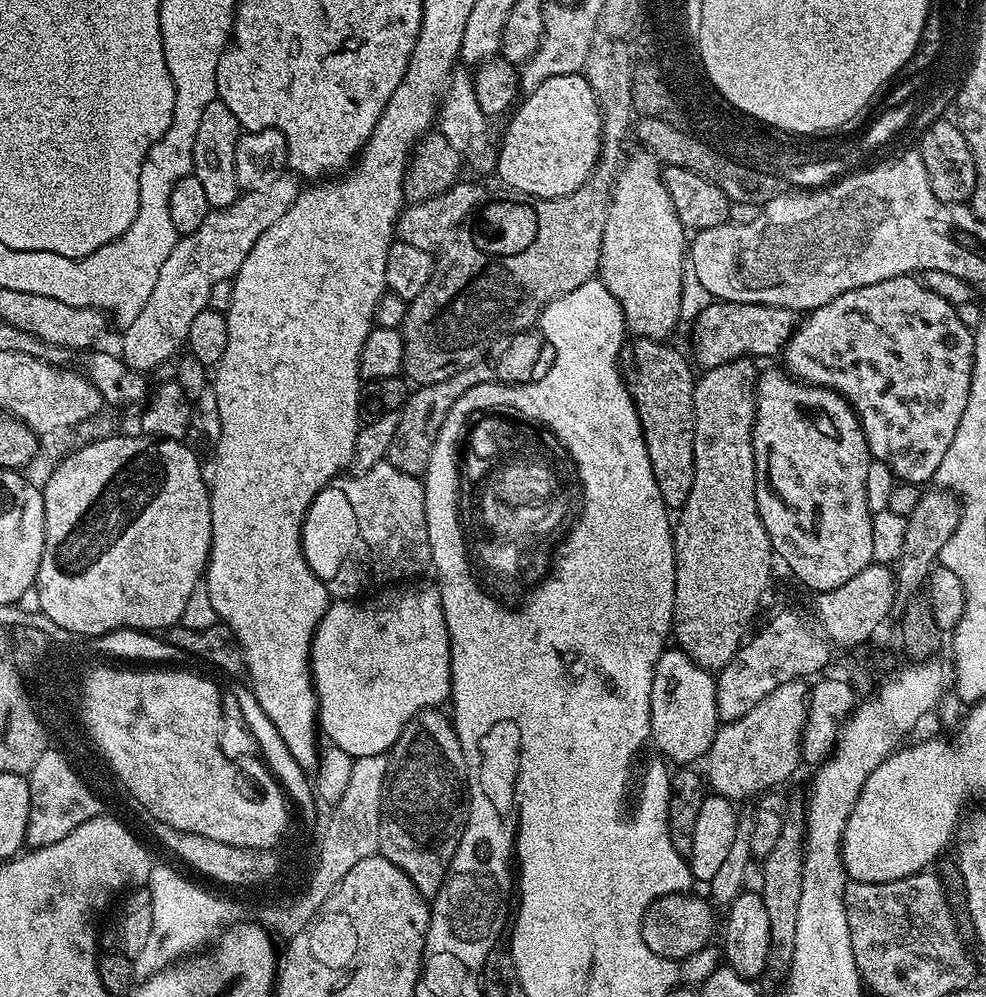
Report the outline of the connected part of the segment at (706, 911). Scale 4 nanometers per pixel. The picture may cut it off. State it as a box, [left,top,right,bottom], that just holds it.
[640,892,718,962]

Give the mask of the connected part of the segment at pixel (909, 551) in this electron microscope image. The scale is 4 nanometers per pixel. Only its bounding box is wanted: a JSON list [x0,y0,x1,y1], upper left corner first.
[888,488,961,622]

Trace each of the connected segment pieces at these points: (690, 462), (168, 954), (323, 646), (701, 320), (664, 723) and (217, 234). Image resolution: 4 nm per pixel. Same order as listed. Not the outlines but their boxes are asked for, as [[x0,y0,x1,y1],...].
[[618,336,697,510],[134,863,236,981],[310,583,452,758],[691,299,798,370],[650,646,720,766],[118,178,297,373]]

